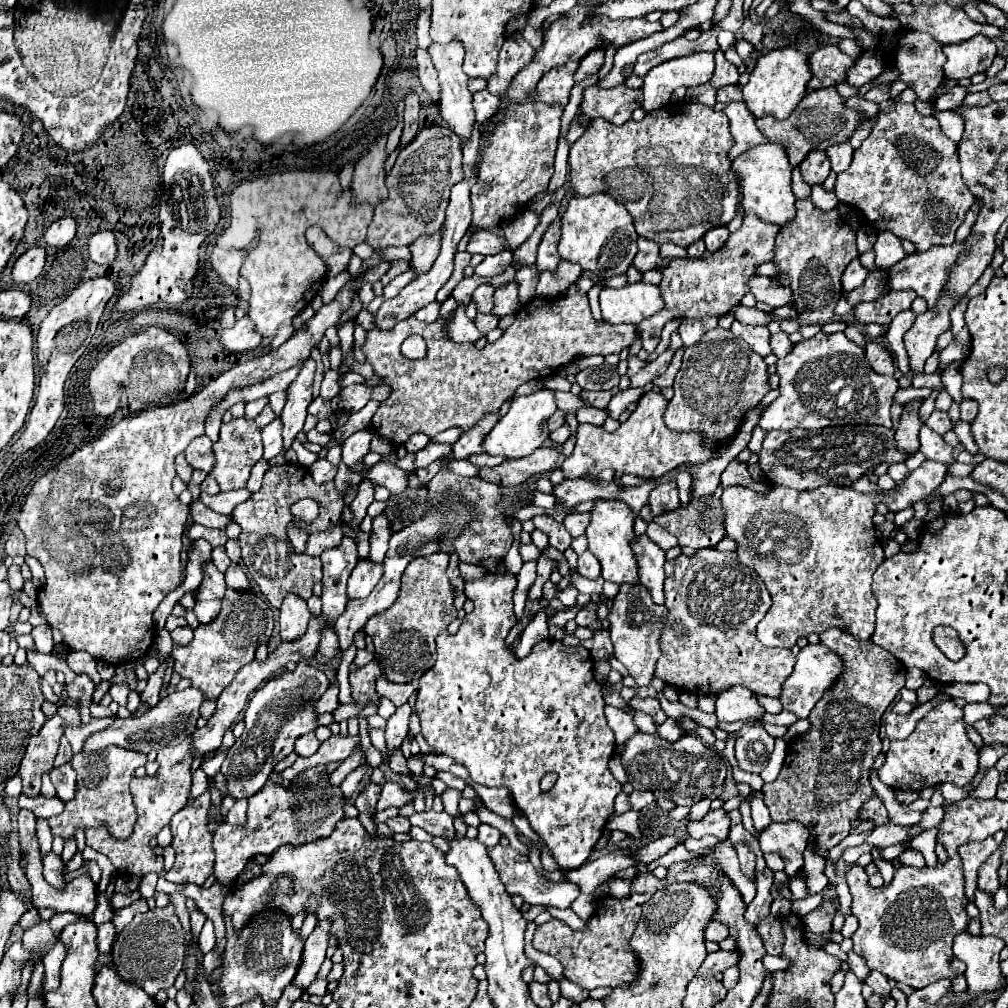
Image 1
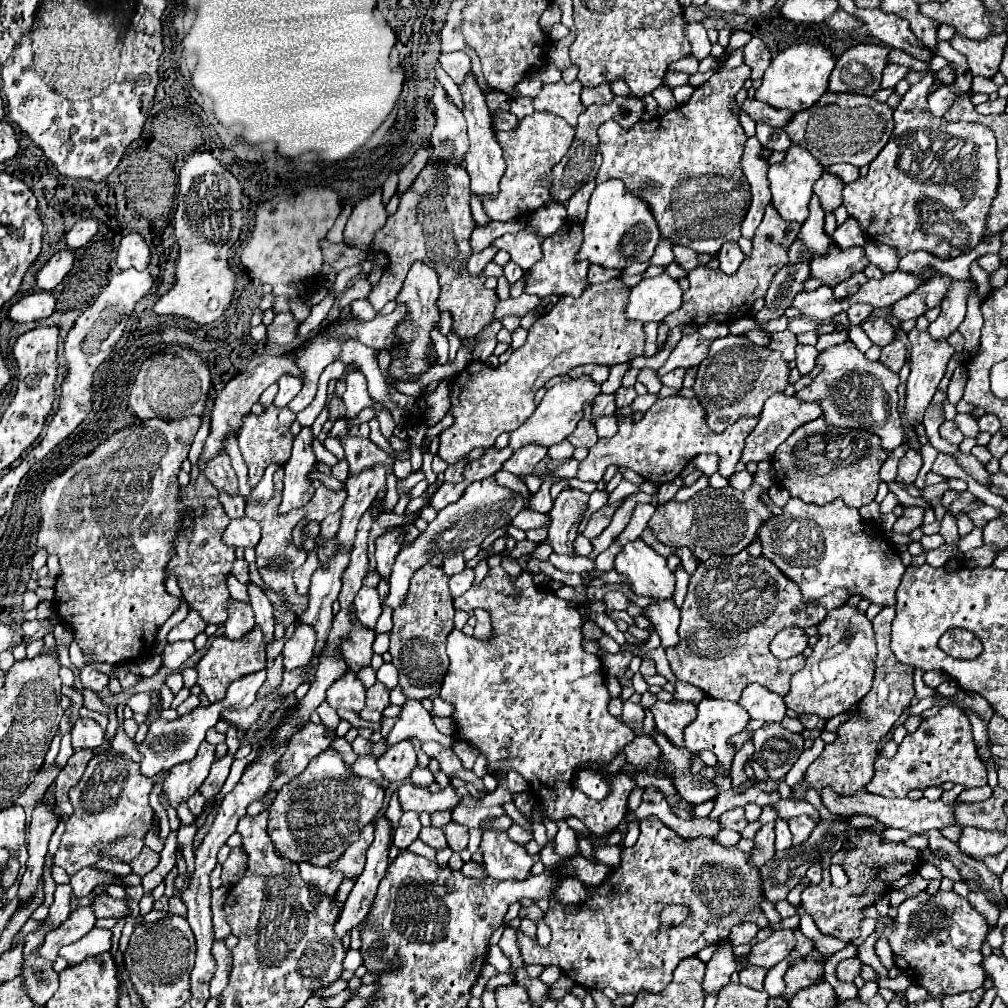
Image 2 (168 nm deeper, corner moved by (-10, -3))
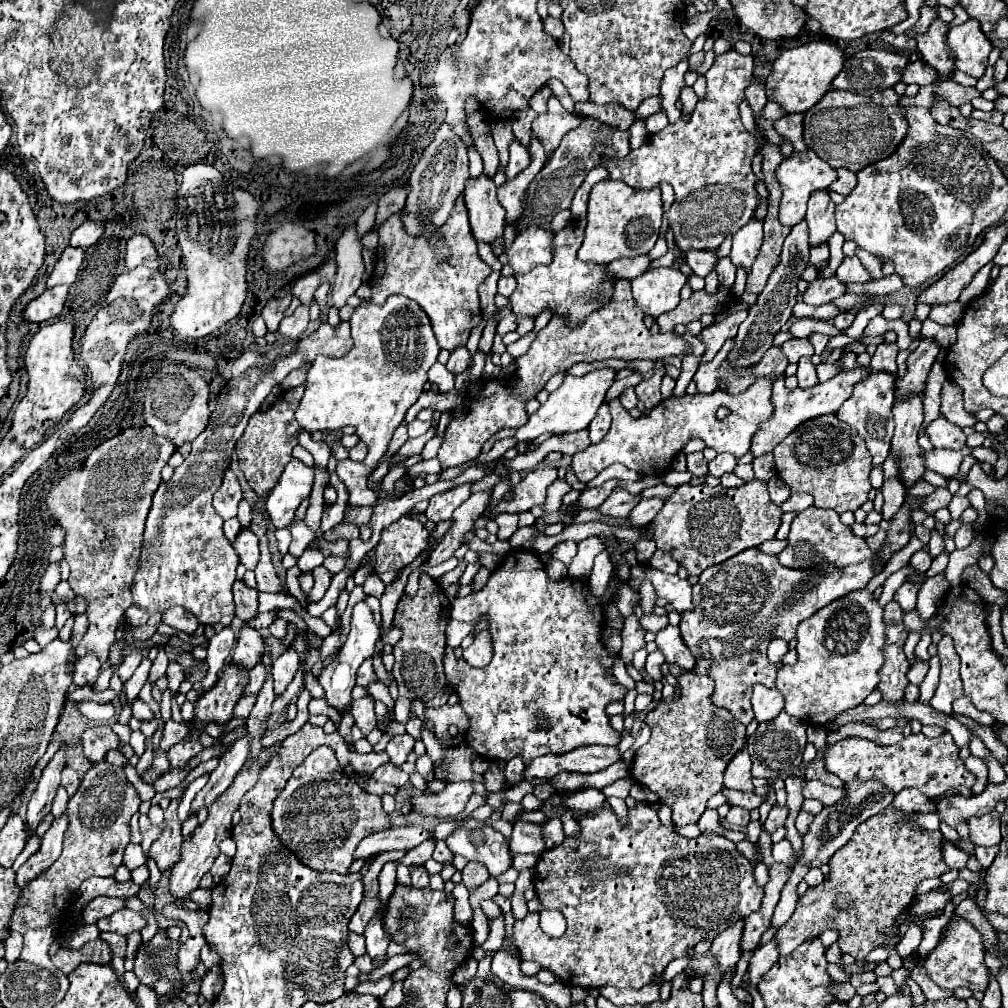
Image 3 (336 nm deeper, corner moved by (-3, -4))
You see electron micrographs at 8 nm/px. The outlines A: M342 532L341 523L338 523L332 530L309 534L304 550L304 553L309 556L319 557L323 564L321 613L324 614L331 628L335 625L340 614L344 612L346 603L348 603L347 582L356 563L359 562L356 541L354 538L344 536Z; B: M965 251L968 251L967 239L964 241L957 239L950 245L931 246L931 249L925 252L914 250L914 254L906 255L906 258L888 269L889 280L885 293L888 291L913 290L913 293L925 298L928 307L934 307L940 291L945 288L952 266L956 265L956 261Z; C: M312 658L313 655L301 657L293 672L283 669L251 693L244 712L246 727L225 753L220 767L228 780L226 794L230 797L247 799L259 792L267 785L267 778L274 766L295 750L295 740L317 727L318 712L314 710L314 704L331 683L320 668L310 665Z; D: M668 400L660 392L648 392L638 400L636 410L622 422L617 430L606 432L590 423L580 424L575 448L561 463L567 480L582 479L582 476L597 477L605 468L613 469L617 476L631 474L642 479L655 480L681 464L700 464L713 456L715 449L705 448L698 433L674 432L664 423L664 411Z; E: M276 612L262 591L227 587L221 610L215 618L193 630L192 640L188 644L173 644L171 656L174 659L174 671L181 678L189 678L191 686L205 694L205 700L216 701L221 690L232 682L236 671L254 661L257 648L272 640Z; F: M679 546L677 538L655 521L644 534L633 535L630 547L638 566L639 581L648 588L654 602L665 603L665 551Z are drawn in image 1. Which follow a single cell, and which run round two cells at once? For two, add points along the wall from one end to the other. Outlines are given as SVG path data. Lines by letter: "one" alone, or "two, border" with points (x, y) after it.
A: two, border (343, 535), (336, 545), (326, 547), (319, 556)
B: one
C: one
D: one
E: one
F: two, border (647, 533), (655, 542), (664, 551)

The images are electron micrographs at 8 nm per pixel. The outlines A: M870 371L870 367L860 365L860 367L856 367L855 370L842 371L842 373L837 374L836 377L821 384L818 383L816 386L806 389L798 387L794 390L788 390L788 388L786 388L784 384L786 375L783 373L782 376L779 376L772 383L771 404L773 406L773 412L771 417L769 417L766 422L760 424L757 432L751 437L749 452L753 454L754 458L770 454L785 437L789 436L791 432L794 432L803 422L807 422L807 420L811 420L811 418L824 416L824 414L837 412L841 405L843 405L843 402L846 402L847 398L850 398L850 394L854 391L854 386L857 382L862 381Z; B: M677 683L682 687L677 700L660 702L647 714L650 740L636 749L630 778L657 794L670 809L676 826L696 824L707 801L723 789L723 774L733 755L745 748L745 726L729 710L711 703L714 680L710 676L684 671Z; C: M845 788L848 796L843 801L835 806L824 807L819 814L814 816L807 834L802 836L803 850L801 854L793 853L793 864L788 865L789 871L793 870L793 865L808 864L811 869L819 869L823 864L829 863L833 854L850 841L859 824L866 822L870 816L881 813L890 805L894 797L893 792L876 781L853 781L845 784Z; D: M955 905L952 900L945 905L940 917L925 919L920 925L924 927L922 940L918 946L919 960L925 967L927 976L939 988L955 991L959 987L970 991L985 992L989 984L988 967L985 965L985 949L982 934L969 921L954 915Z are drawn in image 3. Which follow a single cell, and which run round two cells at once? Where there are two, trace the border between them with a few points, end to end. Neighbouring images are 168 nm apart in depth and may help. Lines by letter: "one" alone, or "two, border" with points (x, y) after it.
A: one
B: one
C: one
D: two, border (953, 914), (945, 925), (938, 942), (923, 959), (920, 959)

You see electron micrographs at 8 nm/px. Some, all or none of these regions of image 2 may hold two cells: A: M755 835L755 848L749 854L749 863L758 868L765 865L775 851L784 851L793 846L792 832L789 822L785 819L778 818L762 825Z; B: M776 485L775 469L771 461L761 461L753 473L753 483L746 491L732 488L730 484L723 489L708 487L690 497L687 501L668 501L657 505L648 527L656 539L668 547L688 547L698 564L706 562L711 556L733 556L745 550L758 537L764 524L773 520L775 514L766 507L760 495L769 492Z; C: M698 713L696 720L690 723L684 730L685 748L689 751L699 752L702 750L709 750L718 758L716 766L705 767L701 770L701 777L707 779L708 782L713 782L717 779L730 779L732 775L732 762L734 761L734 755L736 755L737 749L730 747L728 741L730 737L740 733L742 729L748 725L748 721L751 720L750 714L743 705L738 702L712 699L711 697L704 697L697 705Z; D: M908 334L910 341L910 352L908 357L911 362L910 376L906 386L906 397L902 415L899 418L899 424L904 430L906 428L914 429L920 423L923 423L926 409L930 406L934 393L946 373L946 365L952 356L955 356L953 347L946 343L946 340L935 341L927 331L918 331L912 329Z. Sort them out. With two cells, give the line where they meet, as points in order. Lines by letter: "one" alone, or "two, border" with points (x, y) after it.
A: two, border (775, 821), (774, 836), (775, 850)
B: one
C: one
D: one

